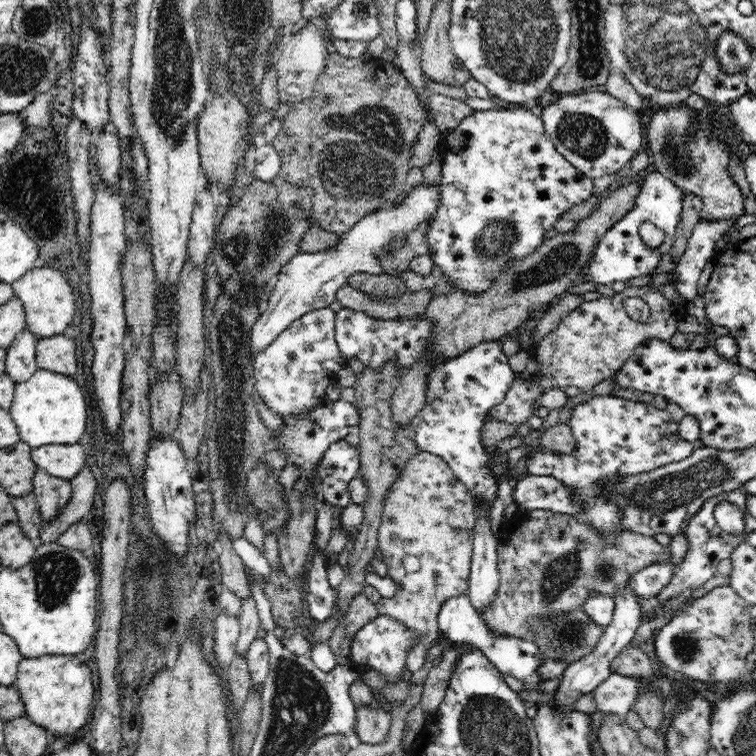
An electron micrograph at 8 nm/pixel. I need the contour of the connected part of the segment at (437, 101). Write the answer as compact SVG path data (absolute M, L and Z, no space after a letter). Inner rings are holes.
M434 94L429 98L431 112L434 117L434 124L442 133L454 130L464 118L472 116L474 109L467 106L465 102L453 100L452 98Z

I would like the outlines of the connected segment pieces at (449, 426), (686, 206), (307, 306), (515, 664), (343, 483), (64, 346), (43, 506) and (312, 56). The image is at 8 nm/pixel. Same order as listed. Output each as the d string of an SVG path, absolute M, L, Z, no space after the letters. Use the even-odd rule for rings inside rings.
M480 342L456 358L434 358L434 368L426 382L428 390L424 408L411 421L418 448L444 459L468 487L475 504L486 503L489 510L496 499L501 478L491 471L488 460L492 449L486 453L487 447L481 441L481 430L485 416L504 400L516 374L508 365L508 357L502 351L501 342Z
M686 192L682 196L682 214L680 214L680 222L676 228L676 236L674 236L674 246L669 250L672 260L678 261L680 256L684 254L684 250L688 248L688 238L692 236L692 230L699 220L700 211L702 210L702 201L700 197Z
M422 182L405 197L401 205L388 205L368 213L345 233L329 249L313 253L298 253L280 270L274 289L267 296L262 312L256 318L250 332L250 358L264 350L284 332L296 318L312 310L321 310L335 302L336 291L346 283L354 272L372 273L376 270L376 252L396 238L408 236L422 222L434 216L439 209L441 190L439 186L428 186Z
M468 594L447 599L438 612L437 623L441 630L440 634L446 636L453 643L470 644L474 648L478 648L502 675L513 676L526 684L532 684L532 686L540 684L540 675L536 670L545 663L540 648L530 640L496 635L494 630L490 630L486 626L481 614L471 603Z
M345 439L336 440L324 451L318 471L321 478L322 501L346 507L351 503L348 482L360 475L360 455Z
M64 333L57 334L48 338L40 339L36 342L36 362L38 369L56 371L58 374L68 375L69 377L78 375L78 364L76 364L76 344L72 338L67 338Z
M37 469L32 476L32 492L44 522L53 521L62 508L66 508L72 498L69 479L54 477L42 469Z
M310 23L297 34L290 35L284 42L275 66L278 72L278 93L282 103L290 103L292 106L312 98L318 76L322 74L328 64L327 59L331 52L328 38L314 24Z

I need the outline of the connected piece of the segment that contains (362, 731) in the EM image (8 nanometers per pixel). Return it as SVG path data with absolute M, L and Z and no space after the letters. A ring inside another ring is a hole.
M369 705L356 708L356 734L362 743L382 744L390 732L392 716L384 709Z

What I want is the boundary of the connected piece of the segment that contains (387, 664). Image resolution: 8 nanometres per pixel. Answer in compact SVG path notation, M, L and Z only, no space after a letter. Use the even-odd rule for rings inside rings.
M379 614L376 618L369 620L363 627L360 627L359 632L354 636L352 642L352 652L350 653L350 666L356 670L373 668L385 676L387 680L396 682L398 678L407 679L406 658L419 644L419 635L414 629L402 625L400 621L388 617L388 615Z

